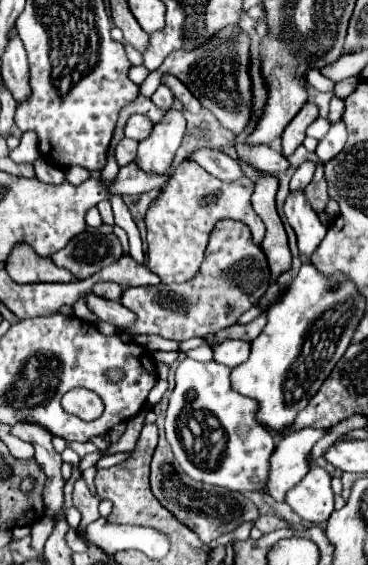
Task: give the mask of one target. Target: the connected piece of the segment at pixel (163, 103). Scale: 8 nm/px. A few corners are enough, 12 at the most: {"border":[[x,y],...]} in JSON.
{"border":[[164,83],[150,99],[160,109],[168,109],[174,101]]}

